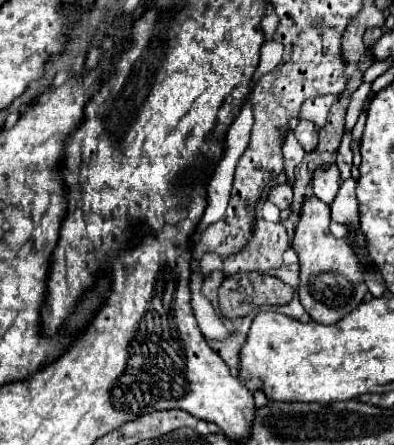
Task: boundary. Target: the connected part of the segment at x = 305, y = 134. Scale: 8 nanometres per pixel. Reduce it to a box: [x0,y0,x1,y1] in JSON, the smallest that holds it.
[293,121,317,151]

